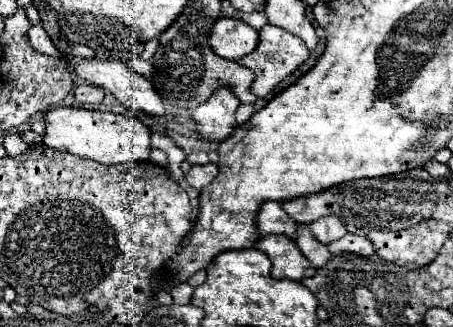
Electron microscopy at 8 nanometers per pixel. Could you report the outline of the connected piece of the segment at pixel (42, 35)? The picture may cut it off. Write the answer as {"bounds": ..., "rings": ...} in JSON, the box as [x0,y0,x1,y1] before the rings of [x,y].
{"bounds":[28,23,62,57],"rings":[[[36,23],[30,27],[28,31],[28,37],[30,37],[30,43],[36,51],[44,53],[44,55],[52,55],[52,57],[62,57],[60,51],[56,49],[56,45],[52,43],[52,39],[48,39],[48,33],[44,31],[42,23]]]}

